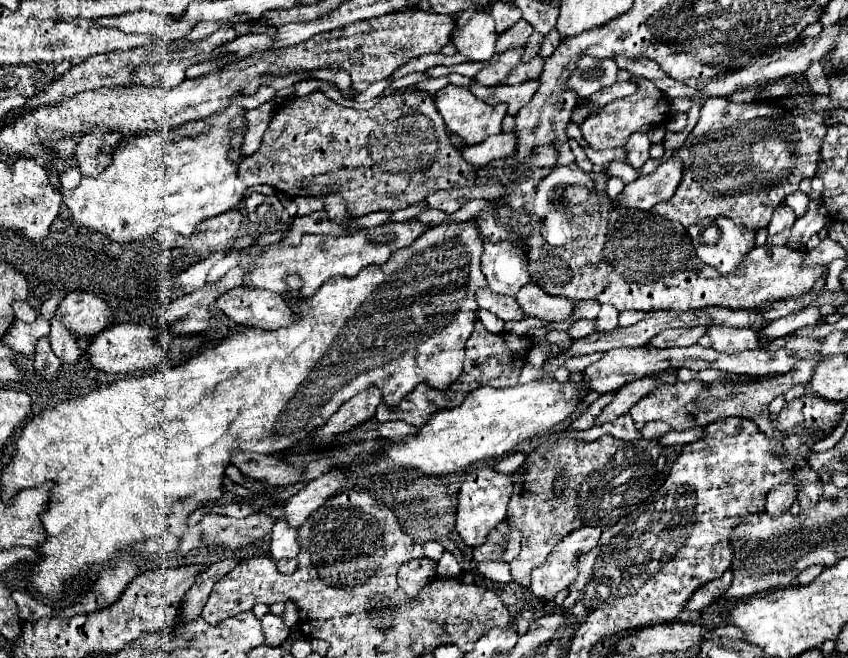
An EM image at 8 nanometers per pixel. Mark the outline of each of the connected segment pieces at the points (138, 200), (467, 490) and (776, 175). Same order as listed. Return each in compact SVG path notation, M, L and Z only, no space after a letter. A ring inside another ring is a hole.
M231 105L231 107L227 107L223 113L211 115L211 119L201 119L201 121L195 121L195 123L185 123L185 125L179 127L179 129L171 129L171 131L163 131L163 133L155 133L155 135L137 135L137 137L125 139L125 141L119 145L119 149L113 153L113 161L111 161L111 165L107 167L107 171L103 171L97 179L95 179L95 177L83 177L81 183L79 183L75 189L66 189L64 187L59 189L60 192L65 192L65 194L63 194L63 202L69 207L73 221L75 221L77 225L87 227L87 229L95 229L97 235L101 233L105 239L109 239L109 241L113 241L113 243L127 243L127 239L131 239L131 237L137 239L137 237L141 237L141 233L143 233L143 235L153 235L155 241L175 241L175 239L177 239L182 246L182 243L193 233L195 223L199 223L199 219L207 219L207 217L211 217L211 215L219 215L219 213L223 213L223 211L229 211L229 209L233 209L233 207L243 199L243 189L239 187L239 163L243 161L243 151L241 151L241 157L235 159L235 161L229 159L227 153L229 153L229 149L231 149L231 135L233 135L233 131L235 131L235 129L245 131L245 127L247 127L245 113L247 113L247 109L237 107L237 105Z
M479 467L475 471L471 471L461 489L459 489L459 507L457 507L457 531L461 535L461 539L469 545L469 547L479 547L485 543L487 533L497 527L503 519L505 519L505 511L507 511L507 503L513 495L513 485L515 479L509 473L501 473L495 467Z
M711 97L701 107L701 119L689 135L689 149L681 147L673 157L683 159L685 171L679 189L667 203L657 203L655 215L675 219L685 227L705 217L731 217L753 231L767 227L773 211L807 177L815 177L819 145L827 133L825 115L791 115L775 103L735 105L723 97Z

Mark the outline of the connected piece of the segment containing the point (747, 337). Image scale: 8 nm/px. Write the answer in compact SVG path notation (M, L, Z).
M709 327L707 335L713 339L713 349L721 353L737 353L745 349L757 349L757 333L751 329Z

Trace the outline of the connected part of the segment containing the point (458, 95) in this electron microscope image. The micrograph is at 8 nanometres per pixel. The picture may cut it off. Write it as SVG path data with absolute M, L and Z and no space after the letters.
M445 85L443 89L439 89L435 93L435 105L437 105L437 111L441 113L447 129L451 133L459 135L467 145L483 143L487 137L497 135L501 131L501 121L507 113L505 103L487 105L487 103L479 101L467 87L457 87L457 85Z

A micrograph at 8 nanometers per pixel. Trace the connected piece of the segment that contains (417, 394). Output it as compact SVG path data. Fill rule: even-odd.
M419 385L409 395L403 397L403 401L399 403L397 409L389 409L385 405L379 405L375 419L379 423L401 419L401 421L411 423L415 427L423 427L423 423L427 423L427 419L431 415L435 415L435 411L439 411L439 409L451 409L451 407L435 405L435 389L427 387L427 385Z

